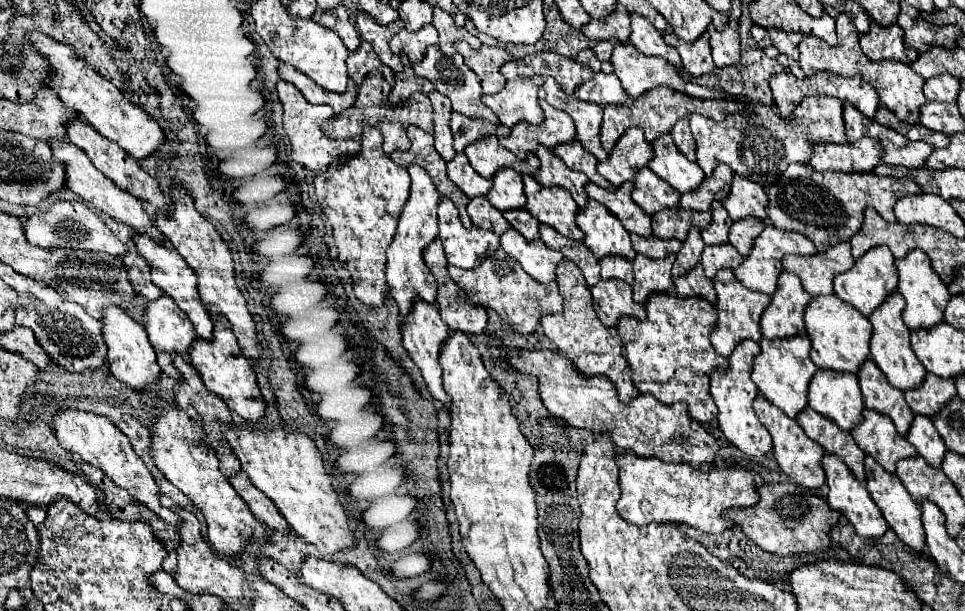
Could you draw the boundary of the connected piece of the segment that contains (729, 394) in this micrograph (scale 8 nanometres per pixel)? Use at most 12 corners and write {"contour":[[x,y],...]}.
{"contour":[[745,340],[711,374],[719,428],[751,458],[773,448],[751,406],[759,344]]}

